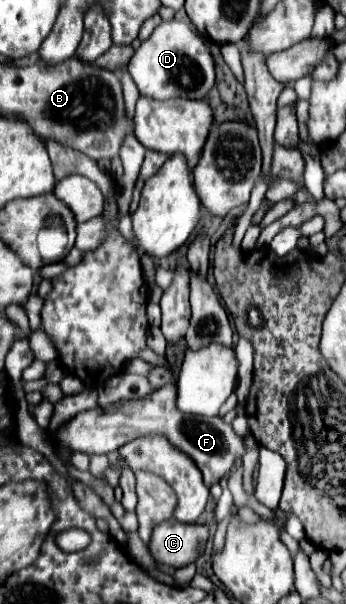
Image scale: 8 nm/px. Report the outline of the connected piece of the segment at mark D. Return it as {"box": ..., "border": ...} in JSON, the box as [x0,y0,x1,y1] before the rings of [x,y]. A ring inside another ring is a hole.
{"box":[128,20,214,100],"border":[[[170,20],[162,22],[148,40],[134,52],[128,62],[128,72],[134,78],[140,96],[168,100],[168,98],[190,98],[202,100],[214,86],[214,60],[202,36],[188,24]]]}

